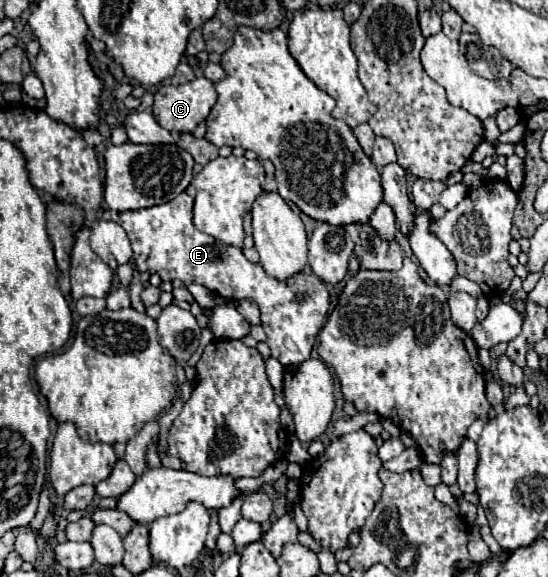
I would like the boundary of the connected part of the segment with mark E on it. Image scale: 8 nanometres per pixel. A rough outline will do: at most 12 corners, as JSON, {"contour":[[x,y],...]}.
{"contour":[[193,198],[105,210],[139,272],[261,310],[271,356],[311,356],[329,292],[193,224]]}

